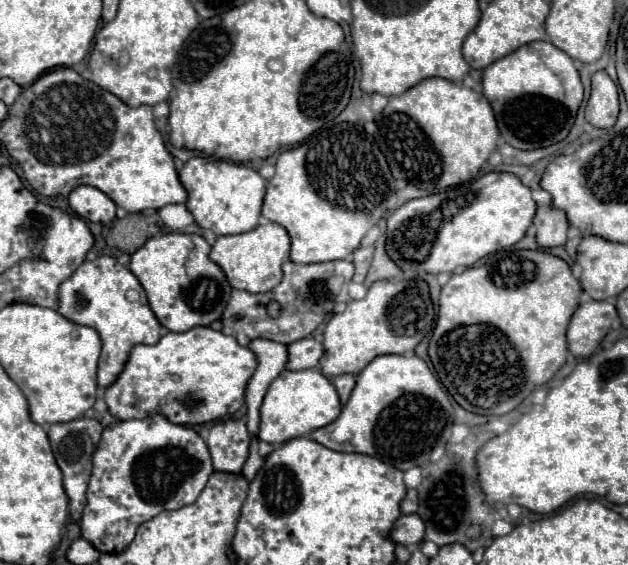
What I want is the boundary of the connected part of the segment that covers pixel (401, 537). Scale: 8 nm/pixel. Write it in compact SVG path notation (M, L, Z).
M400 515L390 531L390 539L398 545L414 545L424 539L424 523L422 519L414 515Z

